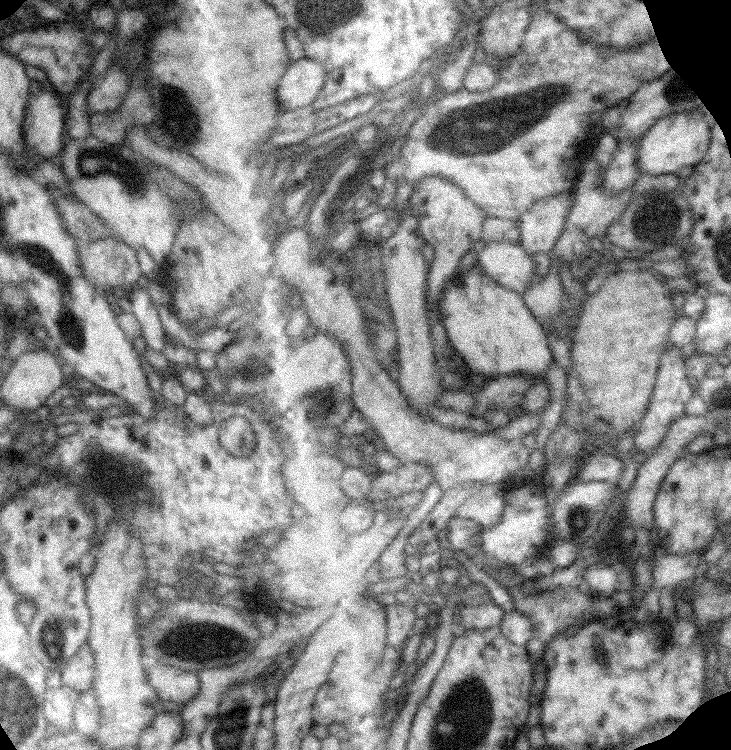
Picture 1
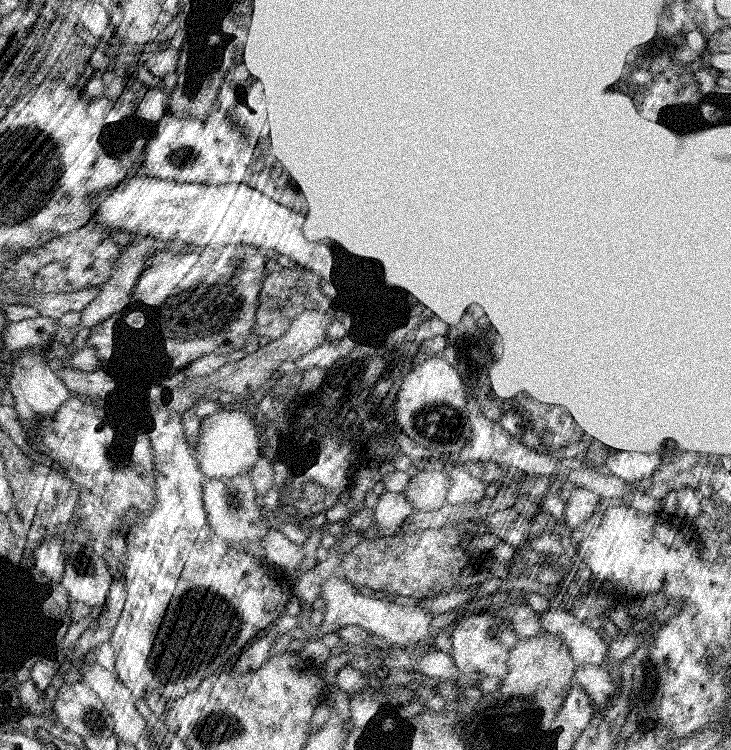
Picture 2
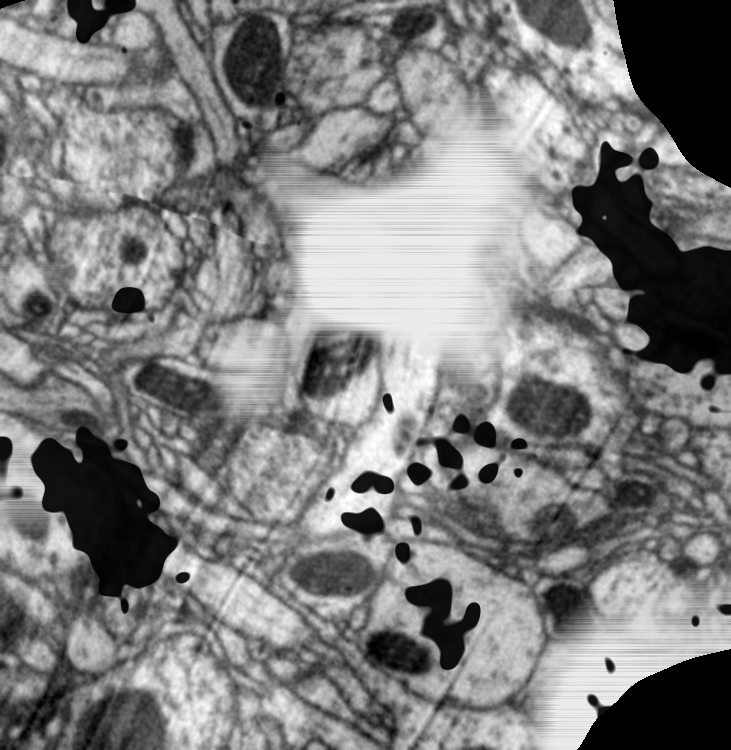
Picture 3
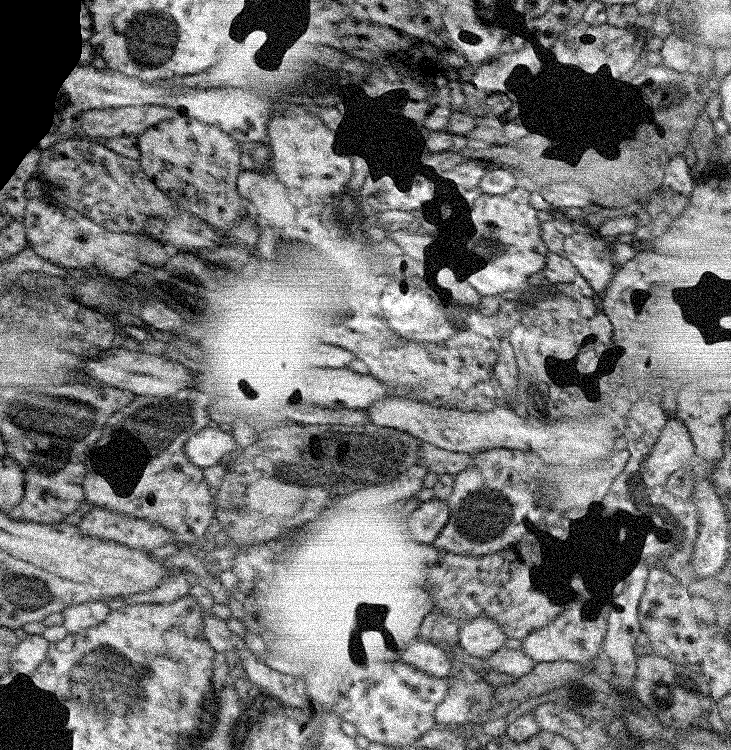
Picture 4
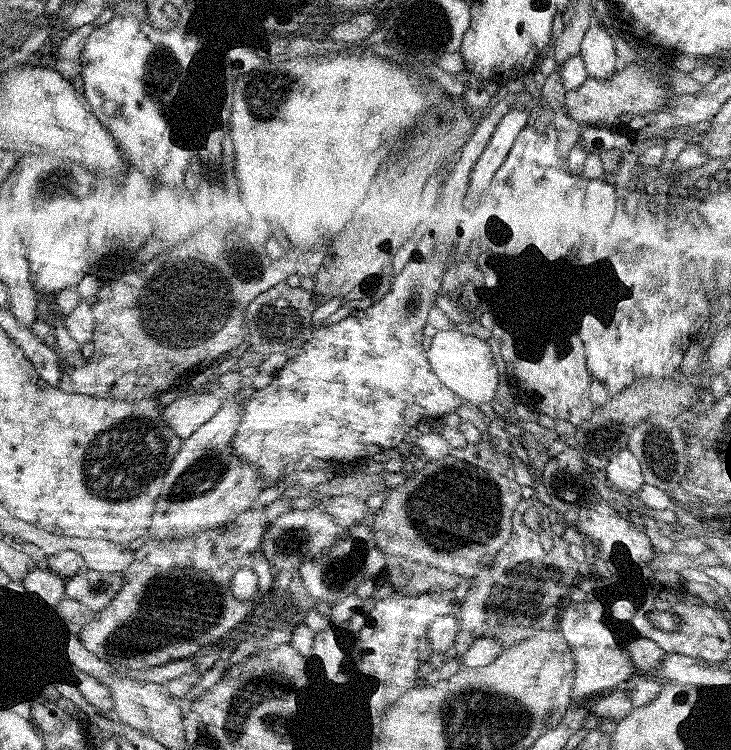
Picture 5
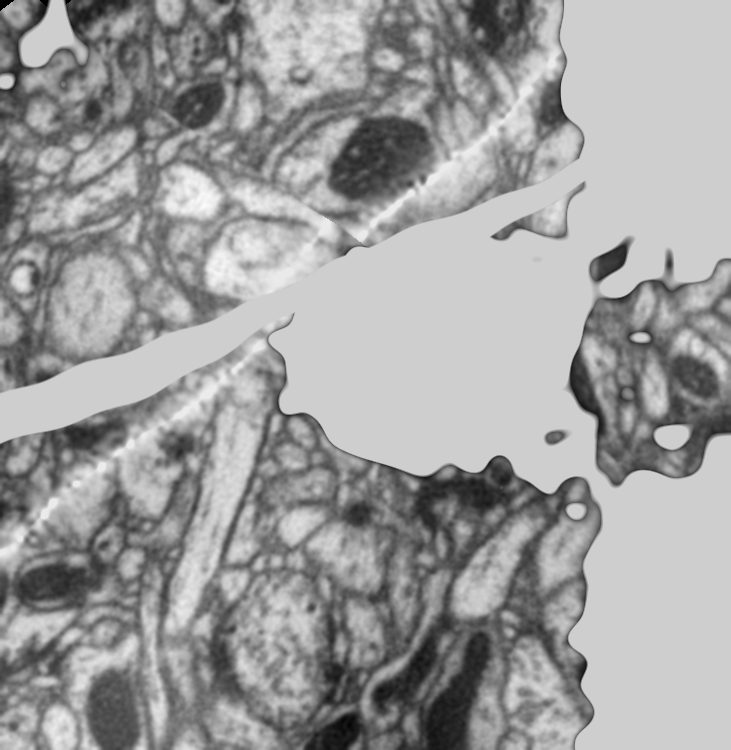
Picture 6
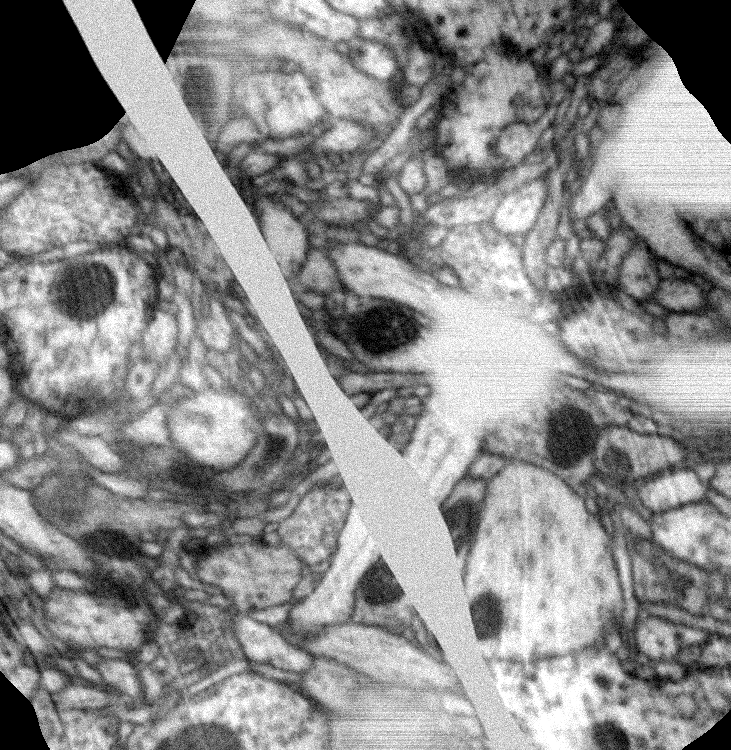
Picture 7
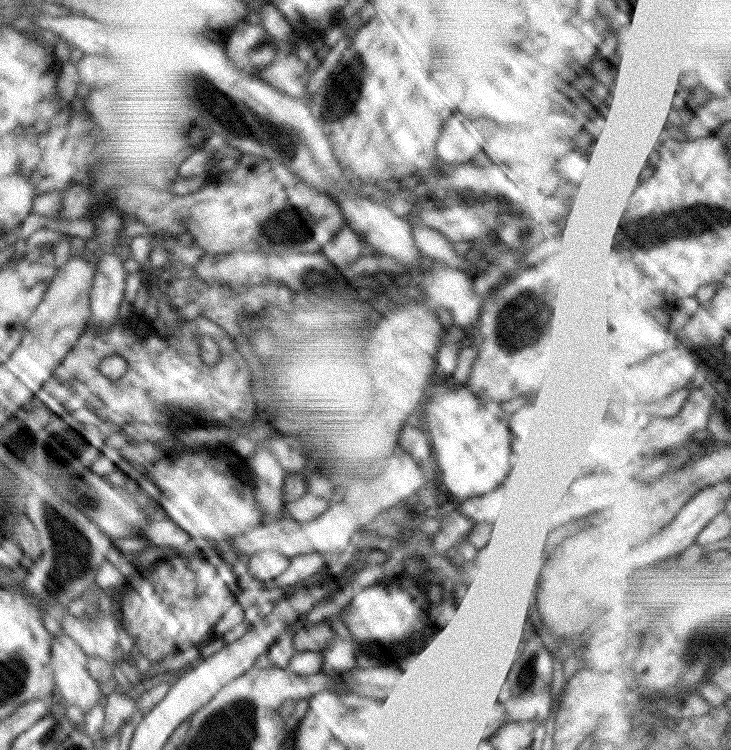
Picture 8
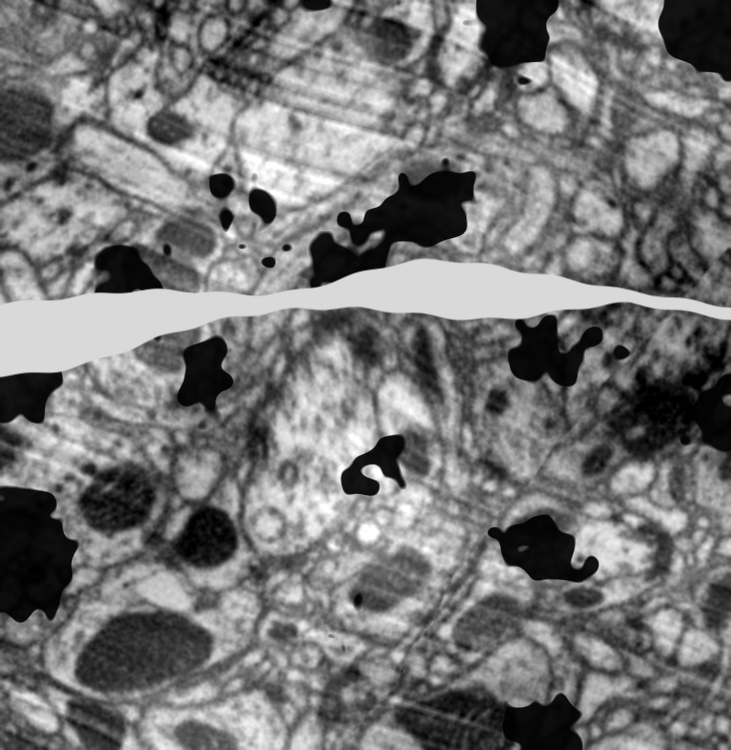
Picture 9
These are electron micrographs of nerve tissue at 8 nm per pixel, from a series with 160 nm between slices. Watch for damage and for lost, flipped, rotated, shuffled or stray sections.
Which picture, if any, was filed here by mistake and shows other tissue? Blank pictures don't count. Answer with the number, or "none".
4

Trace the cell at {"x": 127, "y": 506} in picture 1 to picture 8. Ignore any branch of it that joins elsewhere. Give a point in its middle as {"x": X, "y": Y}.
{"x": 175, "y": 383}

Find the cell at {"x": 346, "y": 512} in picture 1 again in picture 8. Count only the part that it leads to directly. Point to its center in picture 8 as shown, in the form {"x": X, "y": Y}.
{"x": 309, "y": 508}

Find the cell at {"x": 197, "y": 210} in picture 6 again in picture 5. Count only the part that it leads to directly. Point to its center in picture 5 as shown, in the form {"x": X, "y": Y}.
{"x": 626, "y": 474}

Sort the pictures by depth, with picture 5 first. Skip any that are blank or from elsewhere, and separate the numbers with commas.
5, 9, 2, 7, 3, 6, 8, 1

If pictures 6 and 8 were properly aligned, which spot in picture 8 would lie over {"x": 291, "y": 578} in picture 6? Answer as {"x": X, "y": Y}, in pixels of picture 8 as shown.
{"x": 228, "y": 557}

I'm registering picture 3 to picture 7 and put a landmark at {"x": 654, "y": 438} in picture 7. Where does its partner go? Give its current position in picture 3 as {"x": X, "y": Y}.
{"x": 606, "y": 497}

